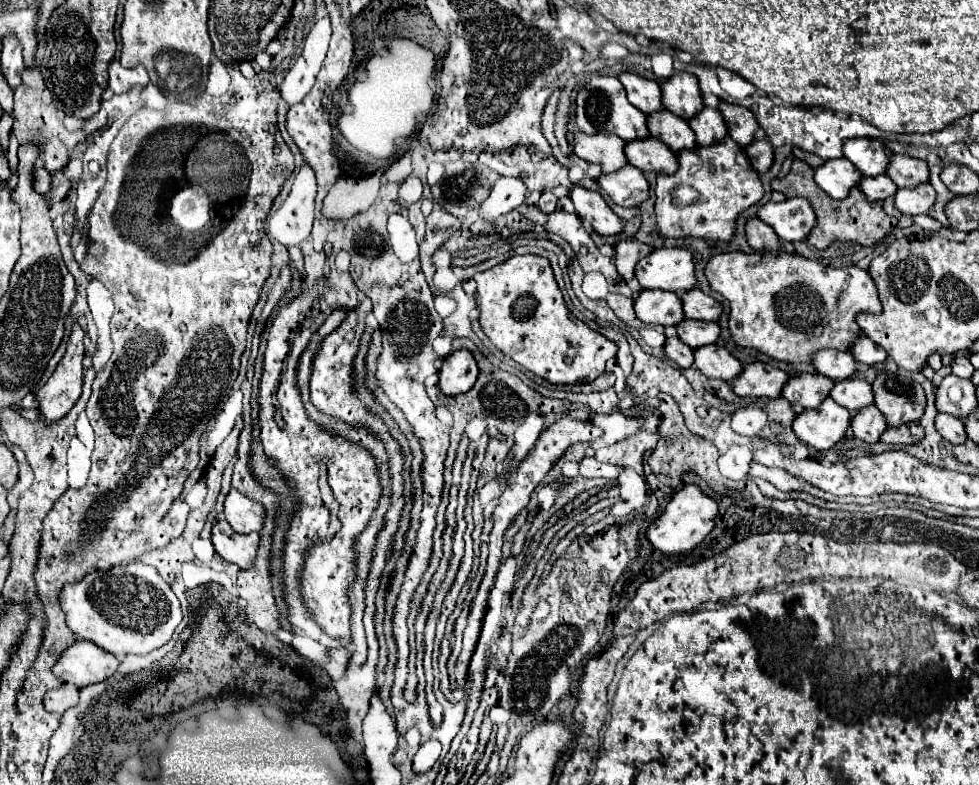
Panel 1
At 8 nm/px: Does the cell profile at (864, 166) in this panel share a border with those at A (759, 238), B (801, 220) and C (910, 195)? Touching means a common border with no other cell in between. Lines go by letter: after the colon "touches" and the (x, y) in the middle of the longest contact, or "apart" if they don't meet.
A: apart
B: apart
C: apart

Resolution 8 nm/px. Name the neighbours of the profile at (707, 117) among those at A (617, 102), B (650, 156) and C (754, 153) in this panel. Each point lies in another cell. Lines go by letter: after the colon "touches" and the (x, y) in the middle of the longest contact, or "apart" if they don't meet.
A: apart
B: apart
C: apart

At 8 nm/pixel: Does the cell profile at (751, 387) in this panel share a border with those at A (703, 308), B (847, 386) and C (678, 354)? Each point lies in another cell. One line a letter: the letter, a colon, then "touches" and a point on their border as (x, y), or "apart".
A: apart
B: apart
C: apart

